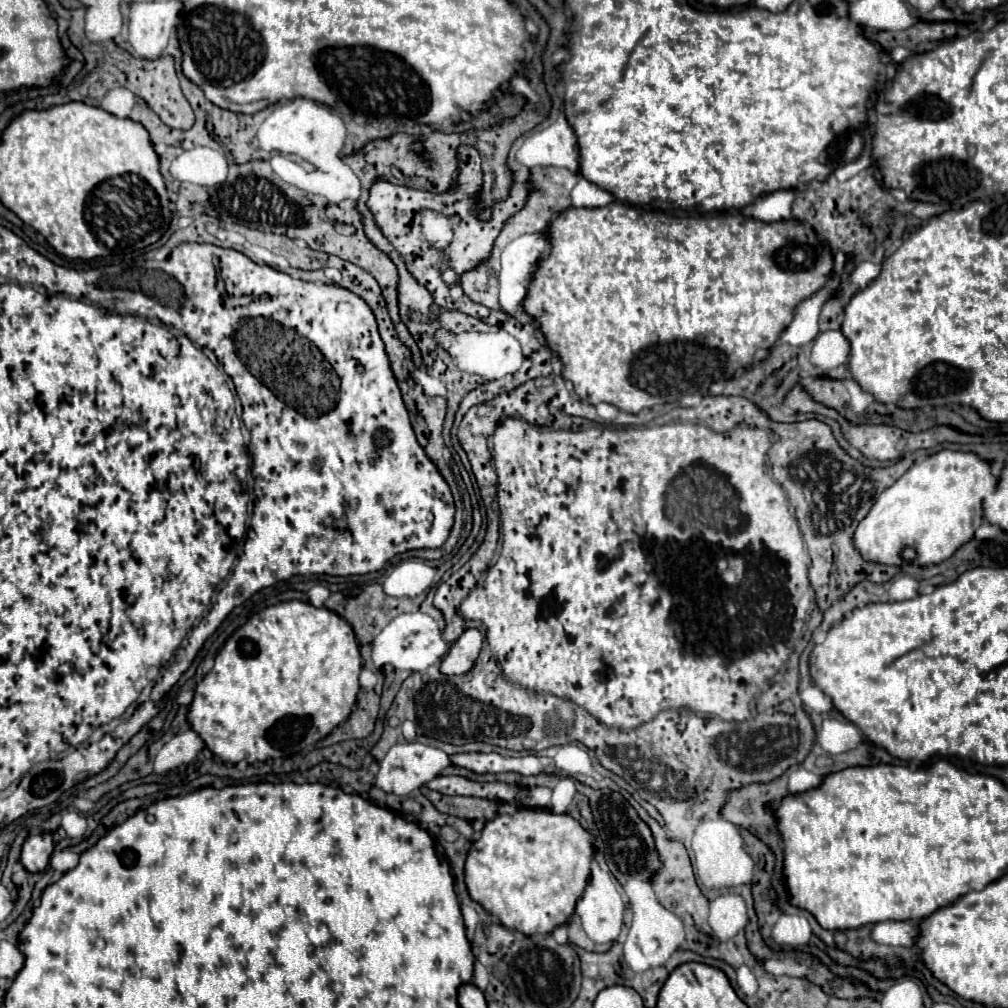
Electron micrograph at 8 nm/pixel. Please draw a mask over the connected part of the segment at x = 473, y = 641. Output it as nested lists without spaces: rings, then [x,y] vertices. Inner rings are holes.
[[[466,629],[456,643],[450,647],[448,655],[442,659],[440,671],[444,675],[464,675],[472,669],[482,647],[482,633],[478,629]]]

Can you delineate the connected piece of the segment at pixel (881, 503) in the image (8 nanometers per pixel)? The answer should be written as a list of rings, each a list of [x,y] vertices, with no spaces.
[[[942,449],[930,457],[926,457],[922,463],[914,463],[892,487],[882,491],[882,495],[874,501],[866,517],[858,523],[852,543],[860,551],[862,559],[868,563],[882,563],[882,565],[900,565],[902,549],[912,547],[916,551],[914,565],[936,565],[952,557],[952,553],[968,543],[974,535],[974,531],[982,523],[982,499],[990,495],[996,489],[996,477],[990,473],[990,465],[976,457],[974,453],[962,453],[962,451],[950,451]]]

